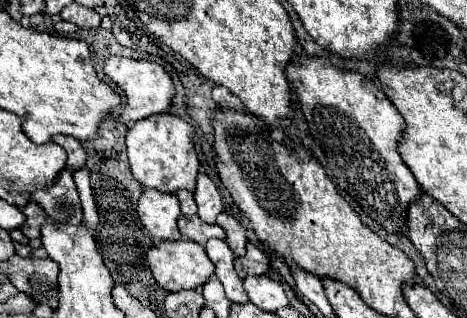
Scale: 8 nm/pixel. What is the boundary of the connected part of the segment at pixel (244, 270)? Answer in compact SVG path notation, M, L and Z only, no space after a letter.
M248 242L244 258L236 258L234 266L236 266L236 272L240 278L246 278L250 274L256 276L256 274L264 274L268 270L268 258L256 244Z

